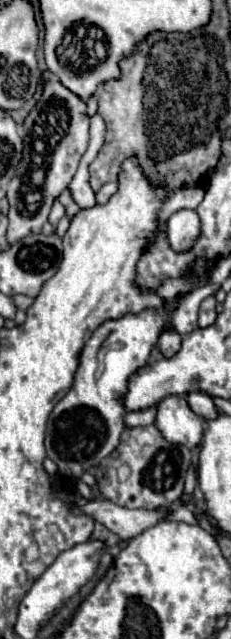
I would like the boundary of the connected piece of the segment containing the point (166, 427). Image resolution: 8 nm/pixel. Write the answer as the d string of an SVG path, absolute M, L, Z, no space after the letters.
M168 395L156 405L156 427L174 443L182 443L190 449L202 441L202 419L190 409L184 395Z

